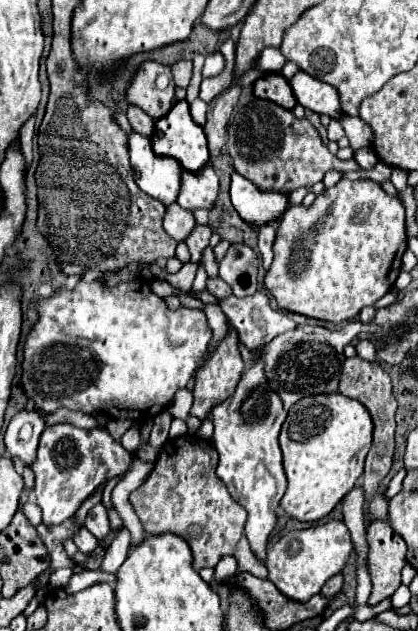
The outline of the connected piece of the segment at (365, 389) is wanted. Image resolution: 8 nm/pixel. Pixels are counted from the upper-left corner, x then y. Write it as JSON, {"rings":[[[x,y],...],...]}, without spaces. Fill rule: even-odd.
{"rings":[[[350,357],[344,363],[338,391],[344,393],[346,397],[358,399],[370,411],[370,415],[372,415],[372,421],[374,421],[374,443],[372,443],[372,449],[370,449],[370,453],[366,457],[364,483],[362,485],[364,485],[364,491],[366,491],[368,501],[370,501],[370,515],[372,515],[372,519],[386,519],[386,515],[388,515],[388,503],[390,501],[378,489],[380,489],[382,479],[392,469],[392,457],[394,457],[394,445],[396,445],[396,441],[394,441],[394,431],[396,431],[396,423],[394,423],[396,399],[392,395],[390,377],[388,377],[388,373],[378,363],[364,361],[360,357]]]}

